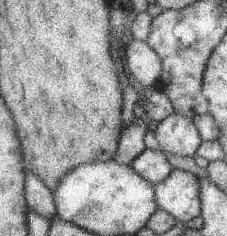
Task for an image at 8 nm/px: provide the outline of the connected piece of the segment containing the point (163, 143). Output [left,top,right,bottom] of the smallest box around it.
[154,112,202,156]

